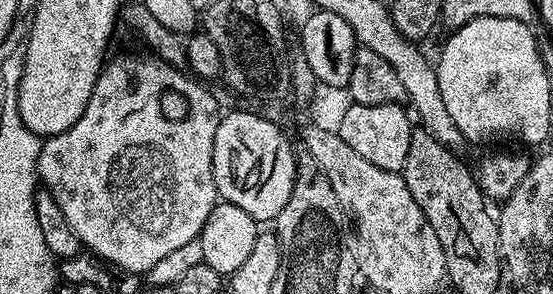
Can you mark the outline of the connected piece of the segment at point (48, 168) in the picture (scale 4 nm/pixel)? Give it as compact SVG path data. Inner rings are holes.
M157 56L117 57L112 61L113 58L102 68L99 79L95 83L95 91L80 119L71 127L67 127L67 131L48 138L40 146L37 154L37 175L44 192L50 193L55 203L59 203L59 211L63 211L67 223L71 223L71 231L75 231L82 246L90 254L96 255L100 260L110 261L119 267L130 269L135 274L145 275L151 267L155 267L155 263L167 259L171 251L179 251L179 247L187 247L187 243L198 240L202 236L203 223L207 223L207 215L211 215L211 211L217 206L219 198L213 174L213 148L219 108L212 92L208 88L205 90L200 80L194 79L188 72L161 61Z

